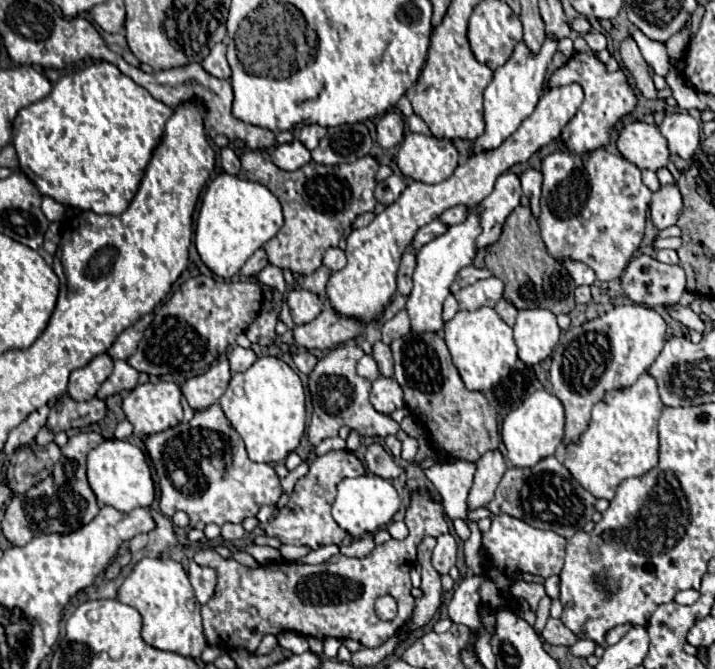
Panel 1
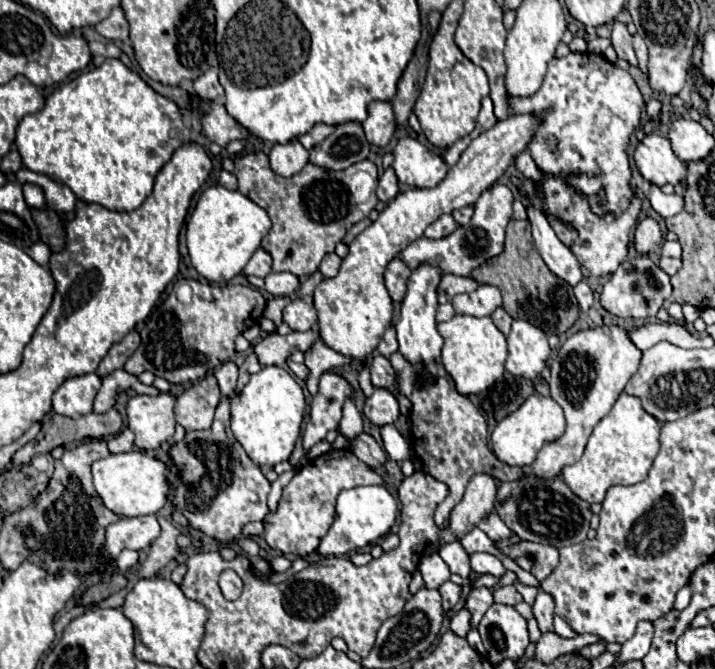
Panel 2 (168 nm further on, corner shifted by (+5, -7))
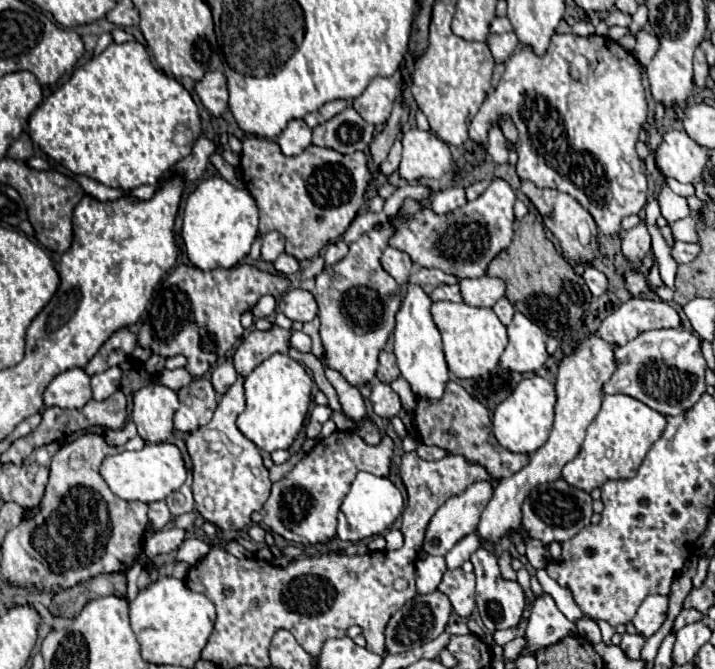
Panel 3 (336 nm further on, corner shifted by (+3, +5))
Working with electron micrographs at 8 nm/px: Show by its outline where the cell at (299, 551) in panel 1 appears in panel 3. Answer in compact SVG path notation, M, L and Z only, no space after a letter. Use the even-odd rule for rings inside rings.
M358 472L358 476L350 486L350 492L346 494L340 506L336 536L342 542L356 542L356 540L376 536L392 526L392 522L402 514L402 508L404 508L404 498L388 478L374 476L368 472Z

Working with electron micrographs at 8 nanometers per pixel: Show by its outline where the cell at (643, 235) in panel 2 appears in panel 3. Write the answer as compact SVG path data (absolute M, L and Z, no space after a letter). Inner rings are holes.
M644 222L630 228L622 238L622 252L632 262L642 260L650 252L650 248L652 248L650 246L650 232Z

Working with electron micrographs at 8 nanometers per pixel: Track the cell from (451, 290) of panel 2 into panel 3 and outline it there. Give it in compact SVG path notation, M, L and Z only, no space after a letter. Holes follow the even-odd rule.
M422 268L418 274L412 274L410 276L410 282L418 282L424 292L432 292L436 286L442 286L442 284L458 284L458 278L452 276L452 274L446 274L438 268Z

